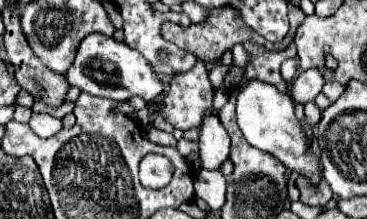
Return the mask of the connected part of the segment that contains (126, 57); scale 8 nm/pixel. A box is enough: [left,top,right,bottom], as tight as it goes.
[65,33,165,105]

